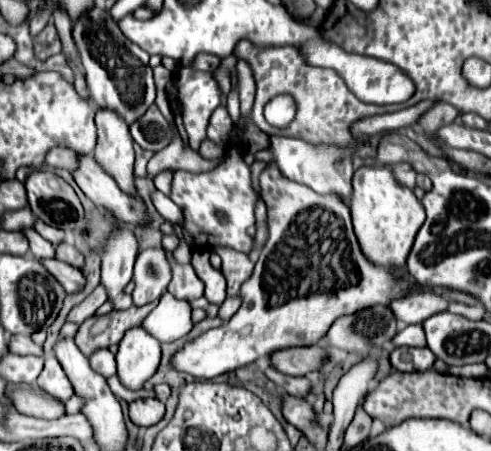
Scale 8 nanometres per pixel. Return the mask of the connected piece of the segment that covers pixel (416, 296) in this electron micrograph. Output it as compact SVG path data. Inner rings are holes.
M418 291L398 301L392 301L390 309L394 311L398 321L410 325L410 323L424 323L428 317L446 311L448 301L444 297L438 297L438 293Z

